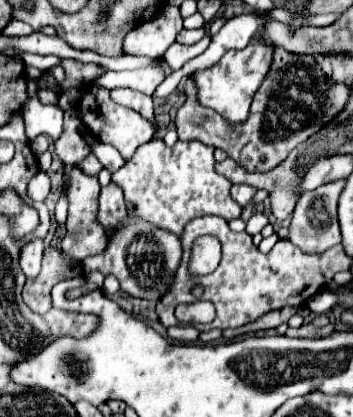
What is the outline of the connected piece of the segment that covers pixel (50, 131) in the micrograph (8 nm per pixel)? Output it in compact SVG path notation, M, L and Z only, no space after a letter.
M29 82L29 108L25 108L25 112L23 112L27 138L33 140L39 134L45 134L53 140L59 140L63 134L61 116L67 108L71 108L77 102L79 96L81 96L81 92L77 88L73 88L73 90L67 90L61 94L61 104L43 106L37 100L37 86L33 82Z

